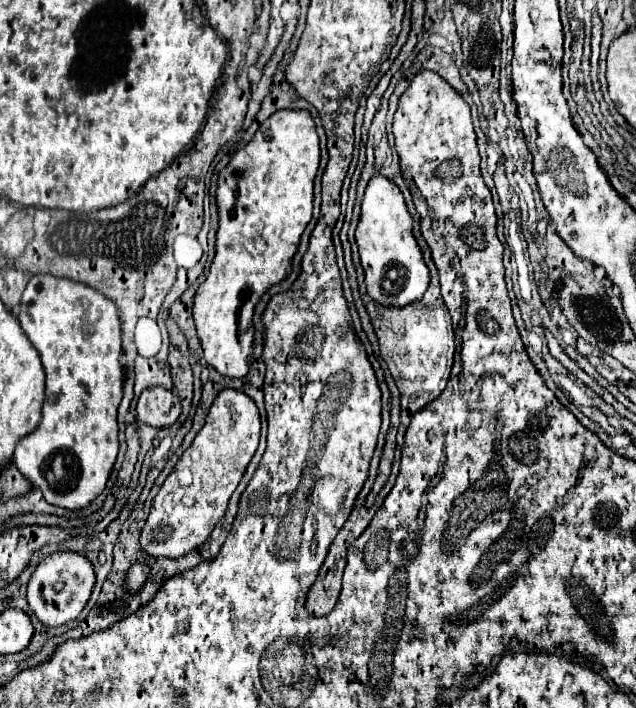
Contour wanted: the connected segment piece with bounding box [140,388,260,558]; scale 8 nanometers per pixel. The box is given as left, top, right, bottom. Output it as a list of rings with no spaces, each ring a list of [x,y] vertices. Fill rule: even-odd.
[[[224,388],[218,394],[218,398],[214,400],[204,428],[196,434],[192,446],[182,454],[176,468],[166,478],[166,482],[162,484],[160,492],[156,494],[156,498],[152,502],[150,516],[140,534],[140,546],[148,556],[180,558],[180,556],[188,554],[190,550],[198,548],[200,544],[204,544],[204,540],[210,536],[210,532],[214,530],[218,520],[224,516],[224,512],[228,508],[228,500],[238,486],[236,484],[236,452],[256,452],[258,438],[260,438],[260,416],[258,416],[258,408],[256,408],[254,400],[250,396],[246,396],[244,392],[238,392],[234,388],[230,388],[230,390]]]

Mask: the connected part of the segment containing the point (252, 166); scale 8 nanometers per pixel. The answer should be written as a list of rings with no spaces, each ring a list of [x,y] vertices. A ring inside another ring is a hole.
[[[276,110],[260,128],[254,138],[242,148],[234,150],[228,166],[220,172],[218,180],[218,214],[220,226],[216,234],[216,256],[210,266],[208,278],[194,296],[194,322],[202,342],[204,358],[222,376],[244,378],[252,362],[254,330],[252,316],[262,294],[282,282],[292,272],[292,260],[300,244],[300,236],[312,218],[312,186],[320,164],[320,138],[316,124],[308,110]]]

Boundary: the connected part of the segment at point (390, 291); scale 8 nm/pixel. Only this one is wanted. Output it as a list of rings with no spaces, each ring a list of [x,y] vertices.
[[[372,176],[362,200],[362,214],[356,228],[356,242],[372,300],[388,306],[420,300],[430,284],[430,270],[412,234],[414,220],[406,208],[400,188],[386,176]]]

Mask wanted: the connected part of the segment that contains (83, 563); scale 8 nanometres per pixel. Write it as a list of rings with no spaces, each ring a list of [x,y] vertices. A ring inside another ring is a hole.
[[[56,552],[40,562],[28,582],[28,604],[44,626],[62,626],[78,618],[92,594],[92,586],[94,568],[84,556],[74,552]]]

